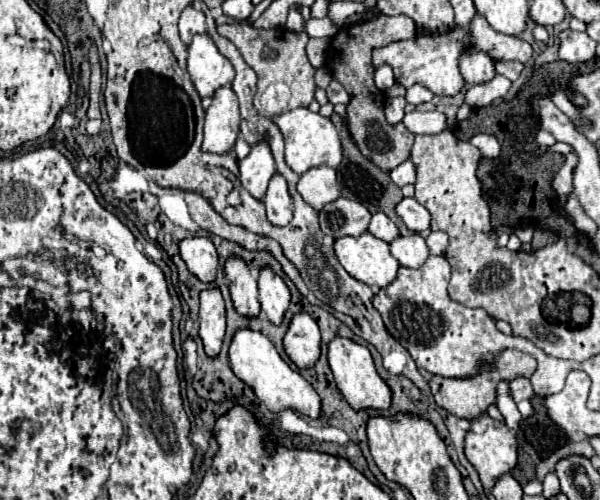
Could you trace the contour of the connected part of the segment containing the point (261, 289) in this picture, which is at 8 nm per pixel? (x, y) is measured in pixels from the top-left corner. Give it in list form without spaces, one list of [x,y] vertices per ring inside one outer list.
[[[270,266],[260,268],[258,276],[258,300],[262,306],[262,312],[272,324],[280,324],[284,318],[284,312],[290,304],[290,290],[286,282],[272,272]]]

